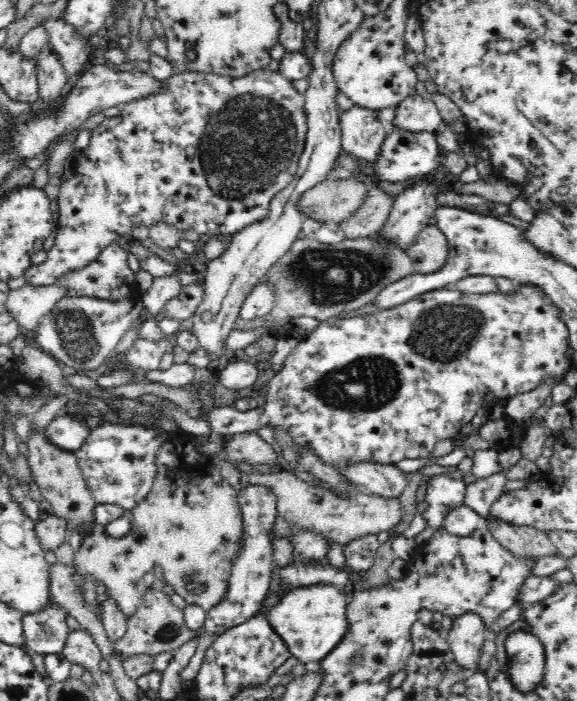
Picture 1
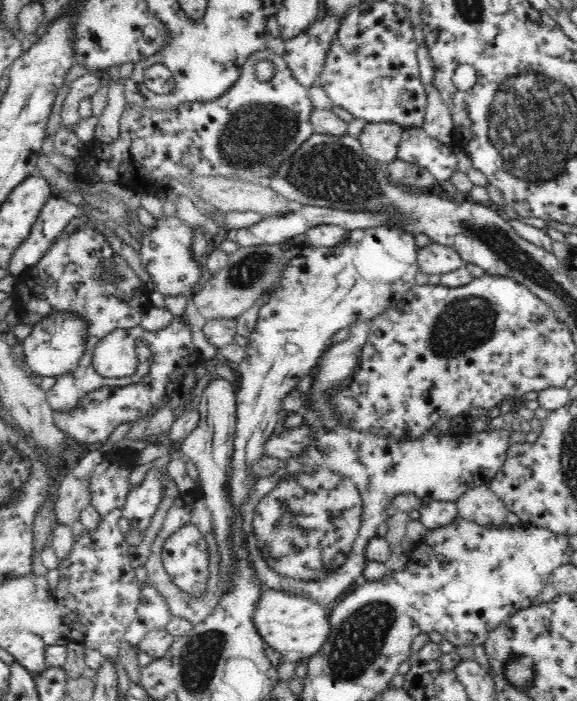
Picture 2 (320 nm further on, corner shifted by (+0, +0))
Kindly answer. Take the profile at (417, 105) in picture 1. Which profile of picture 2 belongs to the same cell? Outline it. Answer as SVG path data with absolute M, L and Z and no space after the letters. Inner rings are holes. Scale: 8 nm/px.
M392 122L356 124L353 133L365 153L385 165L397 158L403 129Z

